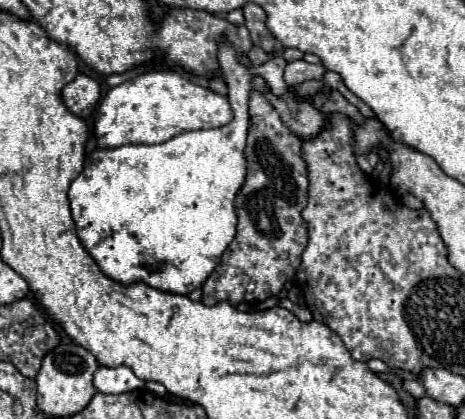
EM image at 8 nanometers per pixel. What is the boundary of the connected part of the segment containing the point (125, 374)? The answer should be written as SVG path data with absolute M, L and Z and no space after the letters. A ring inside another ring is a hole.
M99 367L93 379L99 393L127 393L131 389L141 389L145 381L141 381L129 367Z

